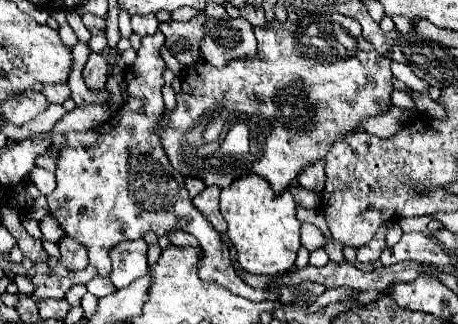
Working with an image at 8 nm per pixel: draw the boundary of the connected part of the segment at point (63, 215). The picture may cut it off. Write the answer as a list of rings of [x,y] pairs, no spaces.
[[[162,34],[142,38],[136,62],[126,72],[128,100],[108,122],[88,132],[64,134],[66,140],[62,144],[56,168],[58,186],[48,196],[48,208],[66,236],[86,246],[90,264],[104,278],[108,278],[112,272],[108,260],[110,248],[118,242],[142,238],[146,232],[164,236],[172,230],[184,230],[196,236],[200,242],[202,260],[198,264],[198,276],[202,280],[216,282],[252,302],[278,300],[276,292],[256,290],[244,284],[234,272],[226,244],[222,244],[220,234],[194,208],[184,186],[184,176],[172,168],[158,134],[154,132],[156,122],[164,114],[162,72],[166,64],[158,52],[162,44]]]

